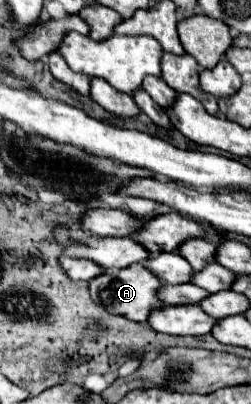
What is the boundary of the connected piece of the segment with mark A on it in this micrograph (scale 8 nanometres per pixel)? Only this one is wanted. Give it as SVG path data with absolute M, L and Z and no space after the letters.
M131 265L127 269L111 269L93 281L89 281L89 293L91 299L101 305L107 313L111 315L121 315L131 321L147 321L149 313L155 309L163 309L163 301L157 297L157 289L163 283L159 281L157 275L153 275L149 269L143 265Z

